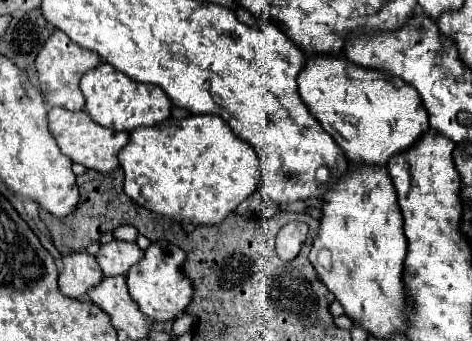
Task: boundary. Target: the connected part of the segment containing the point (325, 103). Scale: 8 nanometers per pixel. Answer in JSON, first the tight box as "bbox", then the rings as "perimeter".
{"bbox":[298,55,430,165],"perimeter":[[[310,55],[298,75],[298,93],[354,163],[386,165],[392,155],[414,145],[430,129],[428,113],[414,87],[390,73],[354,65],[344,55]]]}

